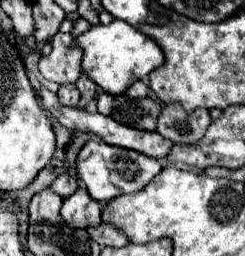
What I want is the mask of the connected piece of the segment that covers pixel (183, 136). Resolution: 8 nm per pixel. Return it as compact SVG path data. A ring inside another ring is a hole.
M163 104L157 132L177 144L195 144L201 136L205 136L209 124L209 110L195 110L189 114L181 108L181 104Z

